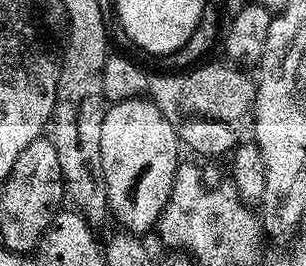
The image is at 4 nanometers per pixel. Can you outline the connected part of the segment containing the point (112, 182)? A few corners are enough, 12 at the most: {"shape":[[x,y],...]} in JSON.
{"shape":[[141,96],[101,123],[107,205],[156,228],[181,164],[172,118]]}

